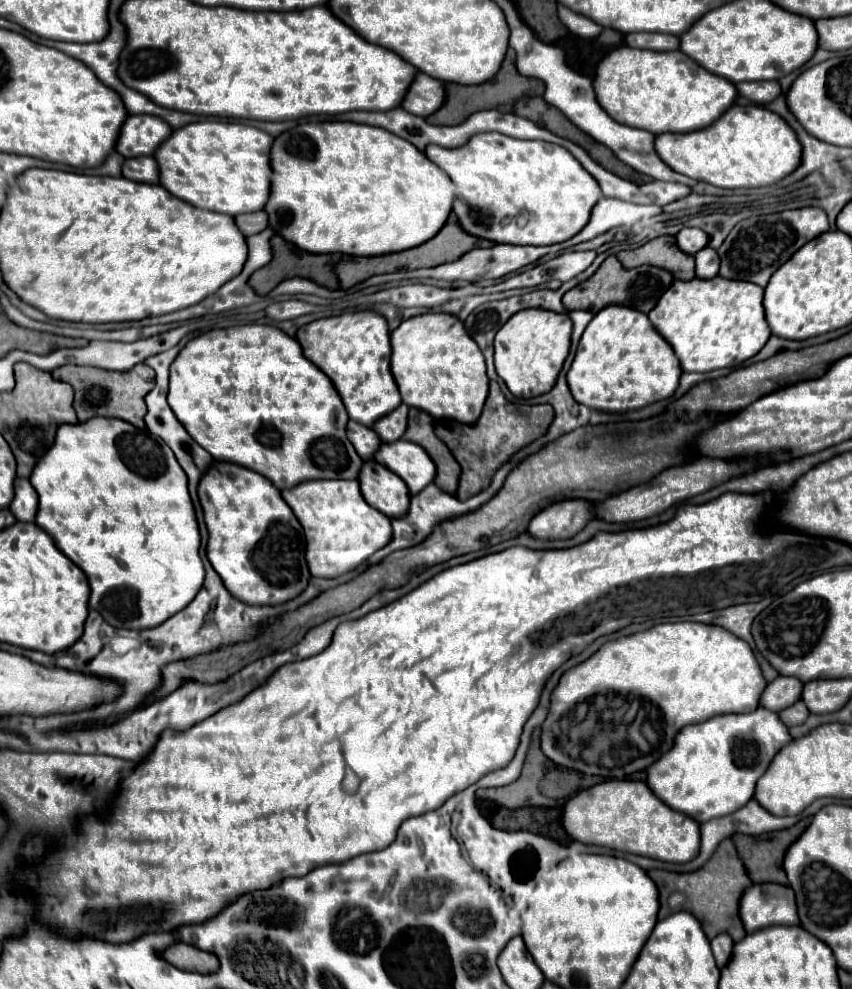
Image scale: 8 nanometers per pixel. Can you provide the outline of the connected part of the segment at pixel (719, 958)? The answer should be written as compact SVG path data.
M718 934L718 936L710 942L710 946L712 946L712 954L714 954L714 958L716 958L718 968L722 968L722 966L730 960L730 956L732 956L732 946L734 946L732 938L730 938L728 934Z

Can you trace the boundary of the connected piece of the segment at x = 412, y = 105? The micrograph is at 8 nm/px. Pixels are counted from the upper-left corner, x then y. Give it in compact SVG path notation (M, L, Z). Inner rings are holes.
M416 74L408 92L404 94L404 102L400 104L406 112L412 112L416 116L430 116L434 114L442 102L444 102L444 84L440 80L434 80L424 74Z

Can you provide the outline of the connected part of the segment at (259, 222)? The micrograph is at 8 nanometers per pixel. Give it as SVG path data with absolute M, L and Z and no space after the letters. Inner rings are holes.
M250 212L250 214L240 214L240 216L234 216L234 222L238 226L238 230L244 234L244 236L252 236L252 234L258 234L262 232L264 228L268 228L268 216L266 212Z

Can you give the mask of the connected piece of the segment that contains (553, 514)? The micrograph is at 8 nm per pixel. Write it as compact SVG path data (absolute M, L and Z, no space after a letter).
M564 500L544 508L528 524L528 534L540 540L562 540L578 534L592 518L590 502Z

